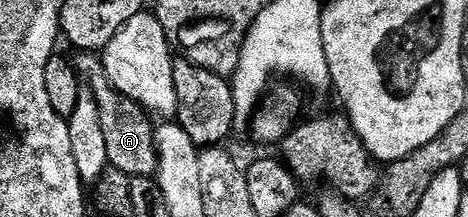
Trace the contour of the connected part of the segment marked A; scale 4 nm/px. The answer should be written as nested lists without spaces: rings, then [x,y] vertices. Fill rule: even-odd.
[[[80,52],[75,56],[77,57],[74,58],[76,72],[86,83],[98,106],[109,167],[131,178],[153,177],[157,170],[157,148],[155,127],[153,123],[150,124],[151,119],[147,111],[114,89],[106,76],[103,59],[99,55]]]

